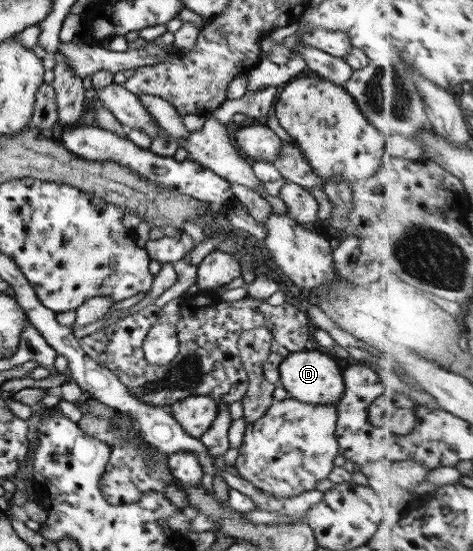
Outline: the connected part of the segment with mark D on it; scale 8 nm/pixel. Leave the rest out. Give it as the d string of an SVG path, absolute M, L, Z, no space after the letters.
M315 346L288 355L280 363L279 374L287 397L304 403L336 405L340 396L344 394L343 374L336 364L335 358Z

